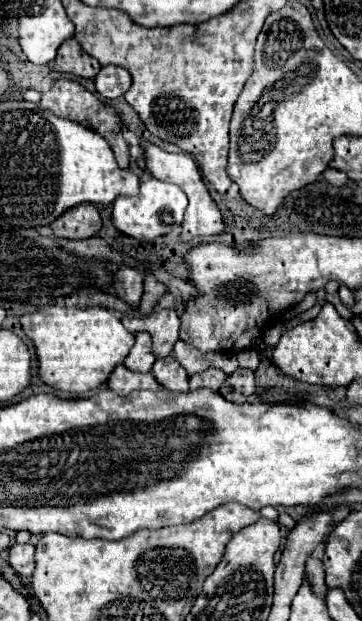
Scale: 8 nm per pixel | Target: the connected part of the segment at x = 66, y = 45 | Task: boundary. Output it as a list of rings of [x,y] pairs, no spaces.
[[[75,38],[63,42],[57,50],[57,58],[53,62],[53,70],[57,72],[69,72],[69,74],[75,74],[75,76],[81,76],[81,78],[95,78],[97,72],[101,70],[101,64],[87,56],[79,42]]]

